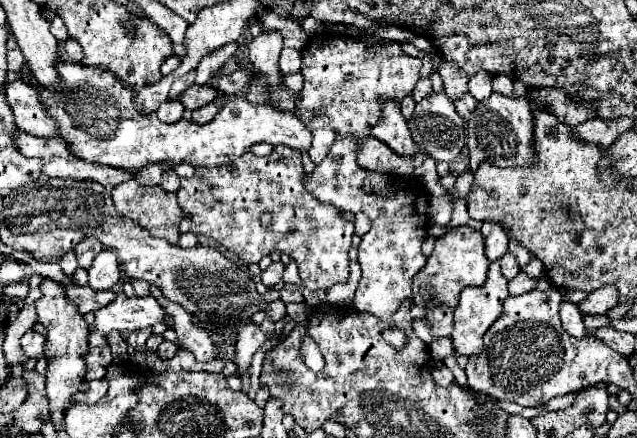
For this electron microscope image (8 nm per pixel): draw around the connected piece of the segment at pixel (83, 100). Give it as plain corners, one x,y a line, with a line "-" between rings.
57,61
55,69
61,77
57,87
45,89
37,85
35,79
31,79
31,85
37,89
39,103
47,115
57,121
59,135
65,139
67,149
89,163
127,171
135,171
151,163
213,167
235,161
247,153
251,145
261,141
271,145
289,145
297,151
309,151
311,145
309,129
293,113
271,105
251,105
245,97
227,99
217,117
207,125
195,125
187,119
163,123
155,113
139,111
133,101
133,89
121,83
111,71
71,61

